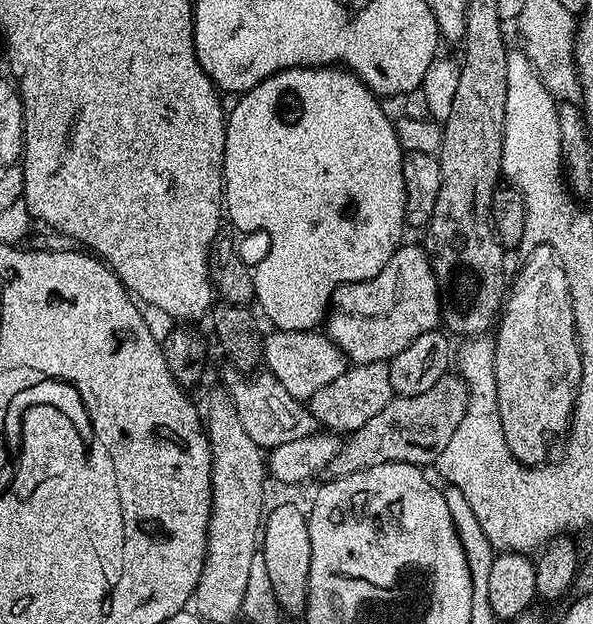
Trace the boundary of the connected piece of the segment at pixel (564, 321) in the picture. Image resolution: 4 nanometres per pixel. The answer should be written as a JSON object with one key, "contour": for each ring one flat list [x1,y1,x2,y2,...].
{"contour":[[539,244,537,247,530,249,526,253,527,261,523,264,523,269,519,273,514,273,513,279,509,284,509,291,505,296,505,307,502,309,501,315,497,320,497,327,493,332,495,341,495,357,493,358,493,374,497,378,497,410,501,414,501,430,505,434,505,442,509,446,509,450,515,455,522,464,528,466,539,466,548,459,547,451,551,448,551,443,555,439,562,437,568,431,569,421,572,412,575,410,575,392,567,385,567,359,571,355,574,357,577,352,577,337,575,335,575,311,571,305,571,283,563,269,563,263,555,249,550,244]]}

